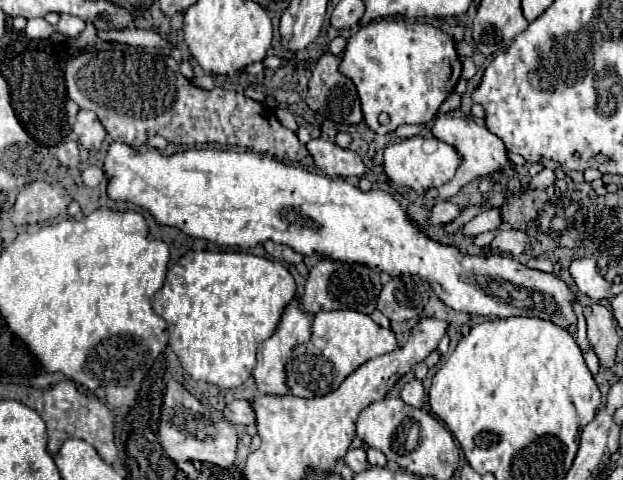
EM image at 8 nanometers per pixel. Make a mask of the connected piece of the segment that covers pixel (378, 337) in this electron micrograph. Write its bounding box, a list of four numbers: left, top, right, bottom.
[286,311,398,397]

